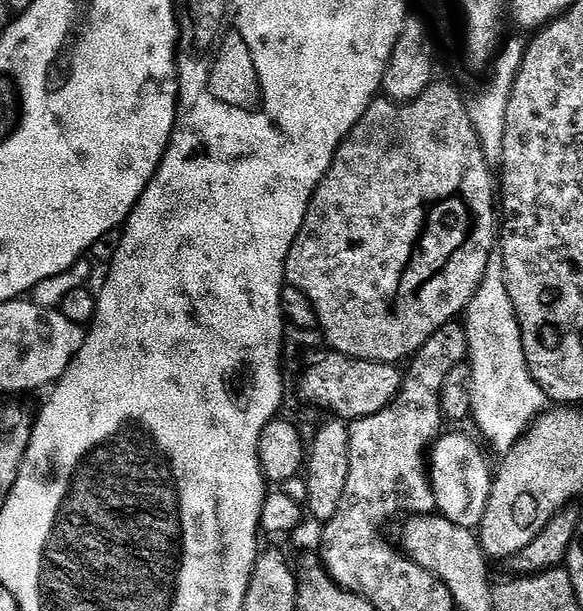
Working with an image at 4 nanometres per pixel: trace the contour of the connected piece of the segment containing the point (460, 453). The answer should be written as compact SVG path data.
M446 435L434 444L429 461L431 488L435 494L435 511L453 521L453 525L470 529L482 528L491 496L493 467L487 464L487 459L483 456L484 448L479 448L469 436Z

